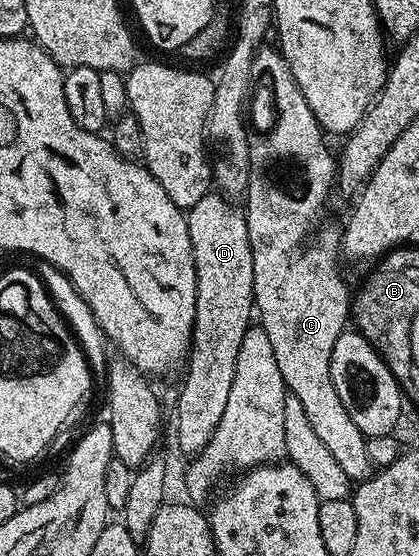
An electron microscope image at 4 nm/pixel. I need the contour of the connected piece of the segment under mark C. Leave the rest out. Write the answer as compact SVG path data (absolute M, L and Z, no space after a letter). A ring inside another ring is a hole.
M263 45L259 47L258 52L254 54L252 69L250 70L251 80L267 79L270 82L270 91L274 94L274 128L267 133L266 139L270 142L270 148L265 151L264 148L255 146L250 153L250 184L244 196L244 214L248 229L248 241L251 243L252 253L252 281L254 282L254 307L256 308L257 318L260 320L260 326L263 331L268 333L269 342L272 344L273 354L276 356L277 368L280 369L280 377L284 377L286 389L289 394L294 395L304 405L304 411L308 415L309 424L312 425L313 432L320 437L321 444L333 454L337 464L344 469L351 481L361 481L370 478L372 474L372 464L368 457L366 448L367 436L362 434L360 429L356 429L356 421L348 417L348 409L344 409L344 401L340 401L340 393L336 393L336 385L332 385L332 349L336 349L336 341L342 336L343 331L347 330L348 320L352 315L352 291L346 288L346 283L342 280L342 275L338 272L338 255L340 256L340 231L337 227L326 227L310 243L310 234L314 231L314 226L318 223L318 218L322 215L322 210L326 207L326 202L330 199L330 190L333 192L336 187L336 155L326 148L324 132L322 126L316 121L316 113L312 113L312 108L308 106L308 100L304 98L304 93L300 93L300 85L296 85L296 77L292 77L292 69L288 61L283 57L281 50L277 46ZM266 159L270 163L287 163L290 167L298 170L298 180L295 183L289 183L286 175L282 171L270 171L266 175Z

